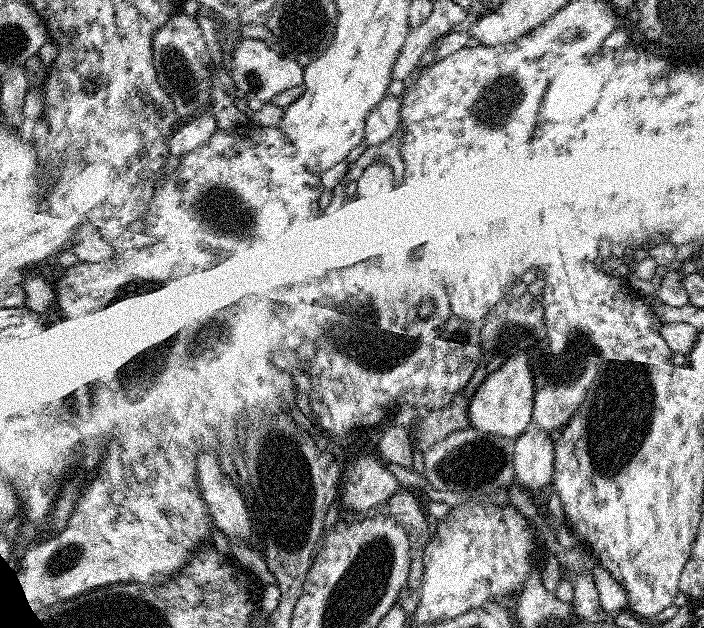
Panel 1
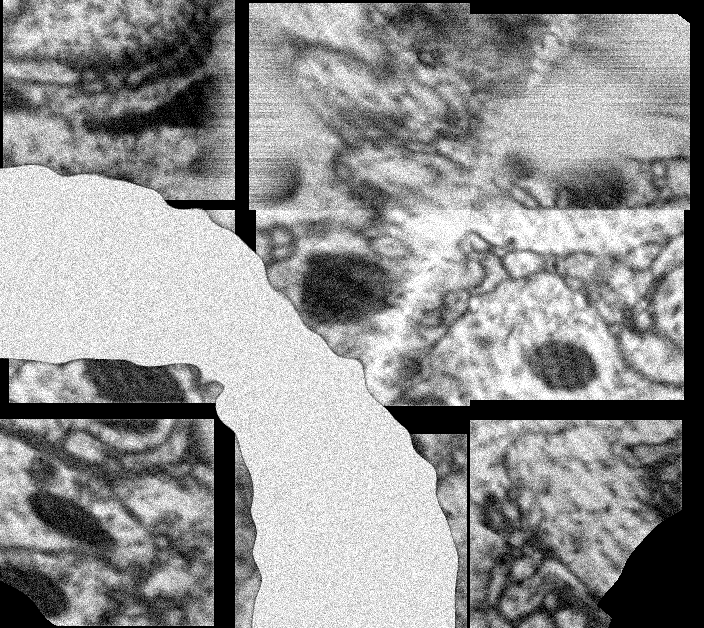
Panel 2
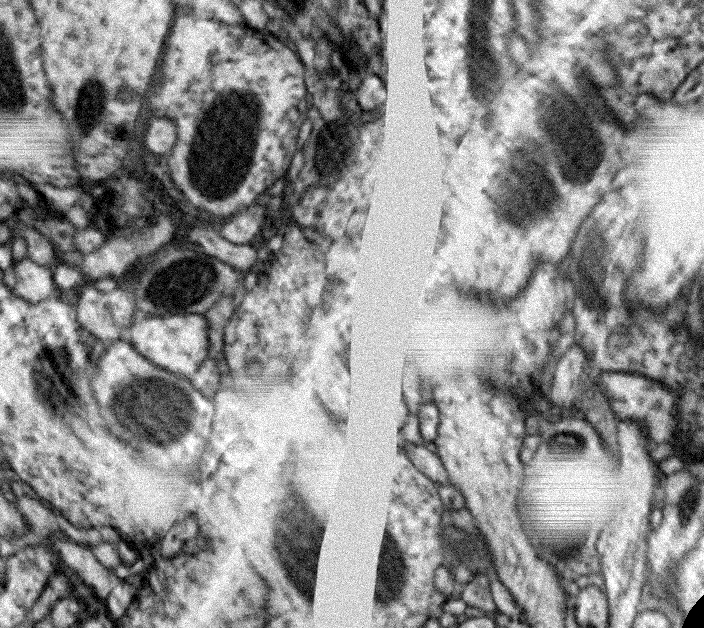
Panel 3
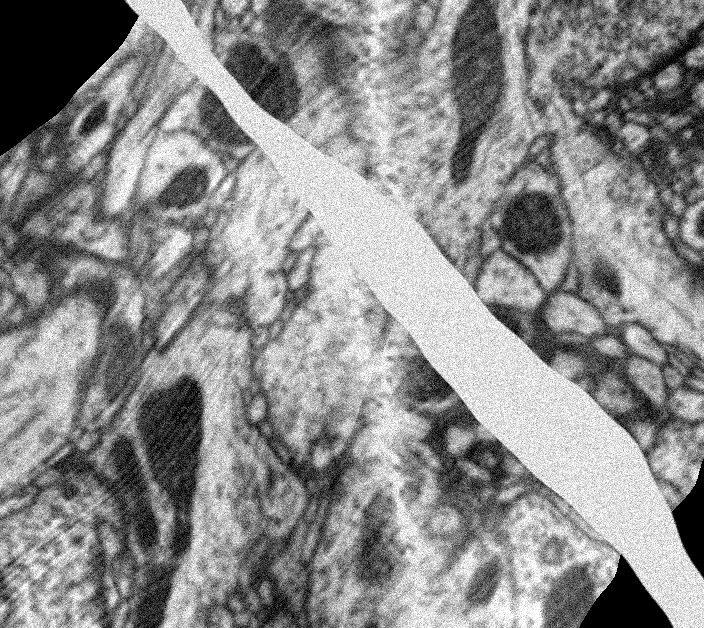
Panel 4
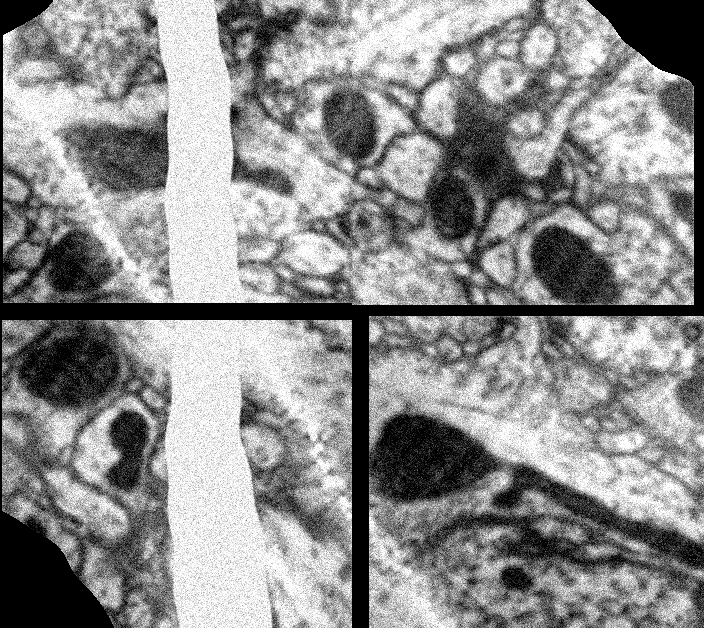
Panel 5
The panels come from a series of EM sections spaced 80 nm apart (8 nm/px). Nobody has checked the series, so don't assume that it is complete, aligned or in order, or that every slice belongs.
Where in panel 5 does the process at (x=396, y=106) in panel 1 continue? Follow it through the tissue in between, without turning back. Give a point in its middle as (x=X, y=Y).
(x=243, y=250)

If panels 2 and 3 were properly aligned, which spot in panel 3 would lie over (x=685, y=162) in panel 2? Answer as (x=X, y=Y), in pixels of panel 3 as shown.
(x=602, y=601)

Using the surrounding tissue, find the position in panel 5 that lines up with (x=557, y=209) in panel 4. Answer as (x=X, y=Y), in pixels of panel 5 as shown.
(x=341, y=91)

